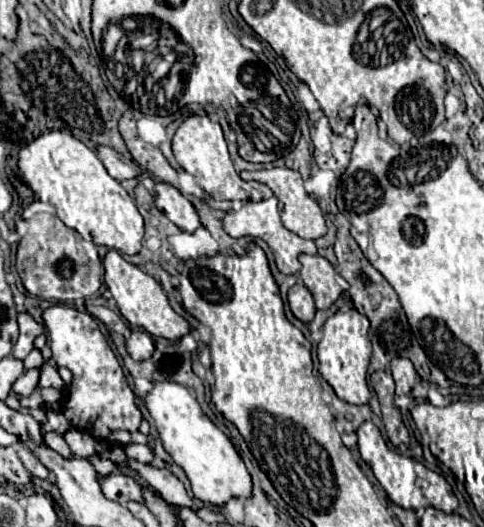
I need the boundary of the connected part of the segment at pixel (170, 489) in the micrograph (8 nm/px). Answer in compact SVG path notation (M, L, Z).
M131 460L131 464L135 464L135 472L139 476L143 476L149 482L149 486L157 494L161 494L169 504L173 504L177 508L181 508L181 506L189 506L193 510L197 508L195 502L187 496L187 490L181 484L181 480L175 474L171 474L171 470L167 470L167 468L155 468L151 464L141 464L137 460Z

